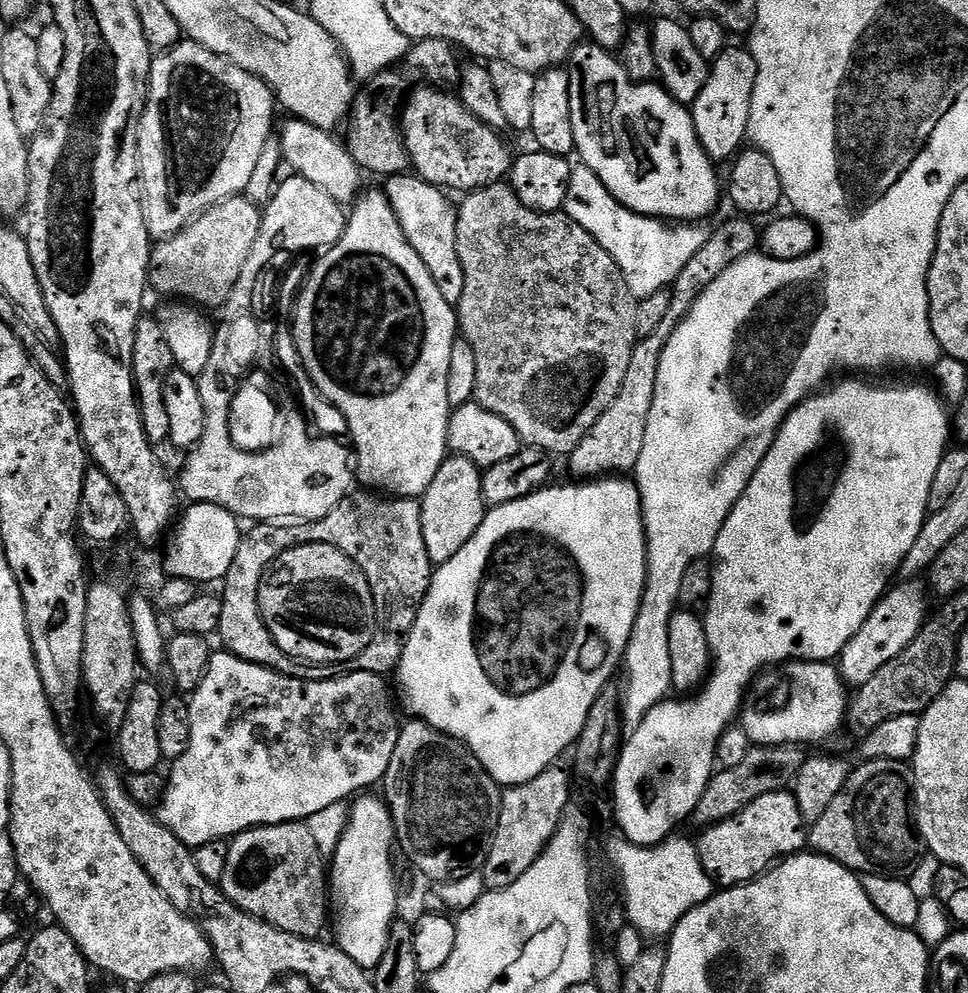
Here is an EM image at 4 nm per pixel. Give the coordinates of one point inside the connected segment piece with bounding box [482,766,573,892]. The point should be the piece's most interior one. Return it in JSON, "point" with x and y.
{"point":[530,813]}

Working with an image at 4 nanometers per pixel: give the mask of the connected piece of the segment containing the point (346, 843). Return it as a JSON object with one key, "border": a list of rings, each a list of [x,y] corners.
{"border":[[[376,794],[361,795],[355,801],[357,804],[351,805],[346,830],[338,842],[336,853],[330,857],[330,920],[334,928],[336,924],[334,943],[366,970],[375,970],[382,962],[392,925],[398,920],[397,904],[402,897],[401,890],[396,889],[396,868],[392,865],[392,848],[394,852],[396,844],[392,809],[379,795],[372,795]]]}

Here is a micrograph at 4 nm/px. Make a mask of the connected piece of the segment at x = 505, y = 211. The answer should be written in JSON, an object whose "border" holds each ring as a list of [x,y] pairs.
{"border":[[[504,182],[492,184],[489,188],[478,188],[474,192],[467,193],[463,197],[464,201],[459,201],[458,211],[456,217],[458,218],[458,262],[462,262],[462,274],[466,278],[462,289],[462,298],[455,304],[456,318],[458,321],[459,335],[466,342],[470,342],[470,346],[474,350],[474,359],[478,365],[478,382],[476,383],[476,395],[474,397],[475,403],[480,404],[486,410],[496,412],[502,418],[506,418],[514,425],[516,432],[520,435],[521,441],[527,447],[540,448],[543,452],[555,454],[555,452],[564,452],[563,454],[571,454],[578,446],[578,442],[582,442],[582,438],[586,438],[586,434],[598,422],[598,418],[602,418],[602,414],[606,414],[606,410],[610,406],[610,402],[614,402],[614,398],[618,398],[618,390],[622,390],[622,381],[626,379],[626,370],[630,367],[630,356],[634,354],[634,346],[638,339],[636,331],[638,330],[638,306],[640,300],[636,298],[635,294],[631,292],[630,286],[627,285],[626,278],[623,276],[623,270],[616,265],[614,258],[599,245],[586,230],[574,221],[563,211],[559,212],[535,212],[526,206],[522,206],[522,202],[518,198],[518,194]]]}

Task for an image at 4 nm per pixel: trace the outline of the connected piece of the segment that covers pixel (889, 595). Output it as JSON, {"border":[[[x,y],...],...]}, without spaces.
{"border":[[[917,578],[904,580],[900,582],[900,585],[897,583],[895,586],[889,587],[882,599],[876,603],[870,618],[866,618],[866,622],[862,622],[862,630],[858,630],[858,634],[854,634],[854,638],[850,638],[847,646],[840,651],[838,667],[845,685],[859,686],[870,682],[870,678],[874,678],[874,674],[878,674],[878,670],[882,670],[882,666],[886,666],[886,662],[894,662],[894,658],[898,658],[898,654],[902,654],[902,650],[906,650],[906,646],[910,646],[914,642],[914,638],[918,638],[918,634],[924,629],[924,621],[930,616],[928,600],[924,597],[924,588],[926,592],[924,582],[923,579]]]}

